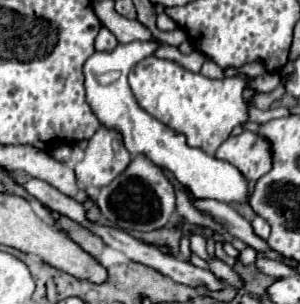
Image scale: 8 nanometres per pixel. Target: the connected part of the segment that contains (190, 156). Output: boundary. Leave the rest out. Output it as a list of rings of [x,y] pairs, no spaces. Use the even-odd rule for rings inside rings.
[[[148,40],[148,42],[130,42],[130,44],[118,44],[114,48],[114,52],[102,54],[96,52],[86,64],[84,64],[84,76],[86,76],[86,100],[92,106],[94,114],[98,116],[98,120],[108,126],[108,128],[116,128],[122,132],[124,138],[124,146],[126,150],[136,156],[136,154],[144,154],[148,156],[156,166],[166,168],[174,174],[174,178],[190,190],[190,194],[194,194],[194,198],[212,198],[218,202],[226,202],[226,204],[234,204],[234,202],[248,202],[250,200],[250,190],[248,190],[248,180],[242,176],[242,172],[234,166],[230,166],[230,162],[222,162],[216,156],[208,156],[206,152],[188,146],[184,134],[178,134],[174,130],[170,130],[166,124],[158,122],[156,118],[152,118],[148,112],[144,112],[138,102],[134,100],[130,86],[126,84],[126,76],[128,72],[136,66],[136,62],[140,62],[142,58],[154,54],[160,48],[160,44],[156,40]],[[114,64],[114,72],[120,72],[120,78],[114,84],[100,84],[96,78],[110,72],[106,70],[108,66],[112,68]]]

